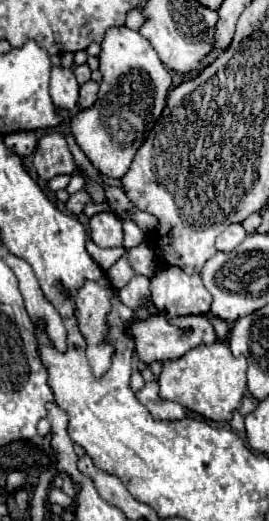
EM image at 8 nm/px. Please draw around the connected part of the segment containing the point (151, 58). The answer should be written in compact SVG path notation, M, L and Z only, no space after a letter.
M127 26L107 30L99 60L99 70L103 74L99 98L91 108L73 116L71 132L91 164L107 178L119 180L131 168L131 158L135 158L139 146L153 130L155 120L161 116L171 88L171 76L147 38Z

